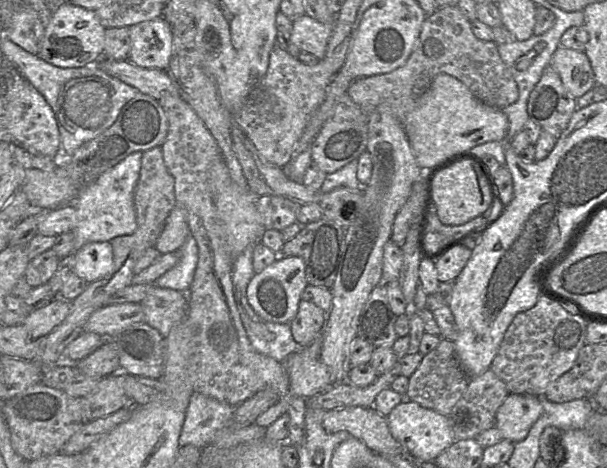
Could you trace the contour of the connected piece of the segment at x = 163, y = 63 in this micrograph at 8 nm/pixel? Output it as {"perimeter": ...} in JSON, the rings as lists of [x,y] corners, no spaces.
{"perimeter":[[[163,16],[128,26],[131,48],[128,60],[143,68],[167,70],[173,34]]]}

